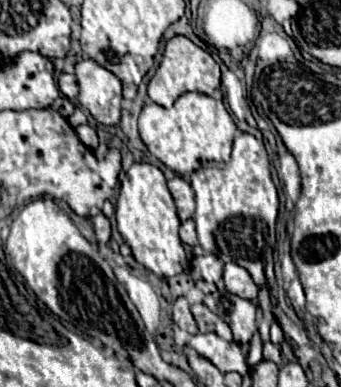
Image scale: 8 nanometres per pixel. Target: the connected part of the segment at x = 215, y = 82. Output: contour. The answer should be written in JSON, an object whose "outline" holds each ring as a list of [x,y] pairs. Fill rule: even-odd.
{"outline":[[[174,35],[172,39],[168,39],[164,47],[160,67],[156,69],[154,77],[147,85],[147,94],[154,103],[162,107],[170,107],[186,91],[198,91],[204,95],[212,95],[218,87],[220,87],[220,67],[212,59],[212,55],[200,49],[198,45],[194,45],[184,35]]]}

